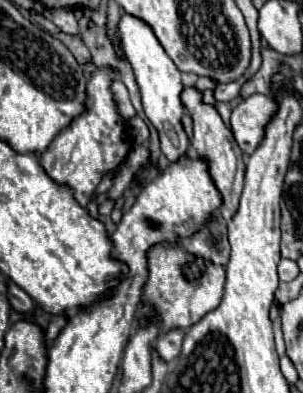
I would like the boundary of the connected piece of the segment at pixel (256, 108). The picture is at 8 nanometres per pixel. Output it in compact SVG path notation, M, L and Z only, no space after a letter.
M252 94L234 108L230 128L244 154L250 156L256 150L256 146L264 140L266 124L270 124L276 112L278 102L274 100L274 96L266 94Z

